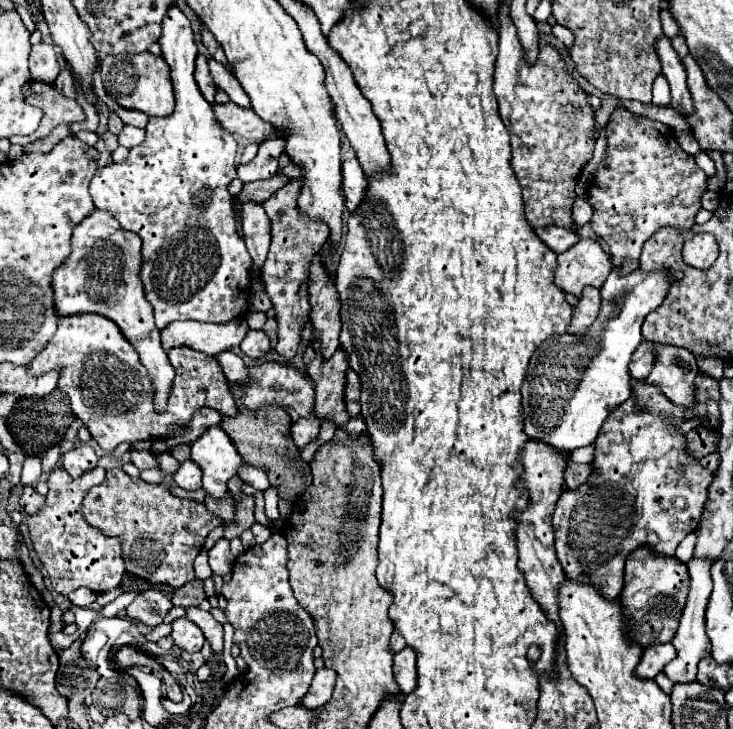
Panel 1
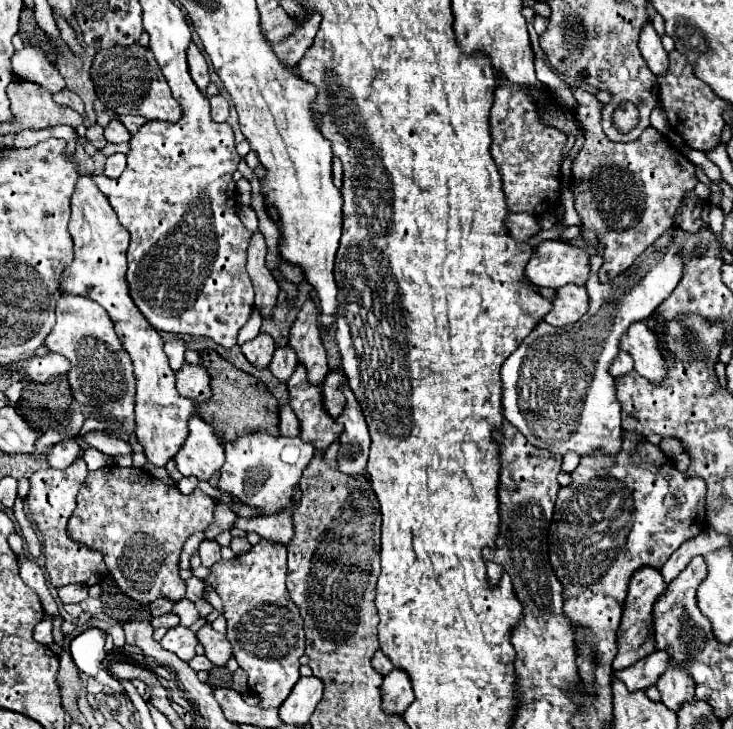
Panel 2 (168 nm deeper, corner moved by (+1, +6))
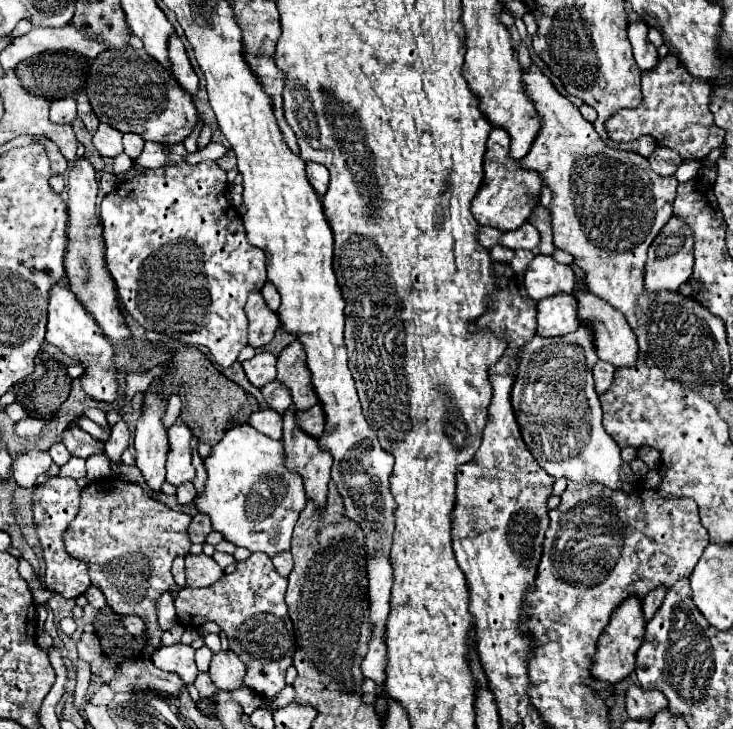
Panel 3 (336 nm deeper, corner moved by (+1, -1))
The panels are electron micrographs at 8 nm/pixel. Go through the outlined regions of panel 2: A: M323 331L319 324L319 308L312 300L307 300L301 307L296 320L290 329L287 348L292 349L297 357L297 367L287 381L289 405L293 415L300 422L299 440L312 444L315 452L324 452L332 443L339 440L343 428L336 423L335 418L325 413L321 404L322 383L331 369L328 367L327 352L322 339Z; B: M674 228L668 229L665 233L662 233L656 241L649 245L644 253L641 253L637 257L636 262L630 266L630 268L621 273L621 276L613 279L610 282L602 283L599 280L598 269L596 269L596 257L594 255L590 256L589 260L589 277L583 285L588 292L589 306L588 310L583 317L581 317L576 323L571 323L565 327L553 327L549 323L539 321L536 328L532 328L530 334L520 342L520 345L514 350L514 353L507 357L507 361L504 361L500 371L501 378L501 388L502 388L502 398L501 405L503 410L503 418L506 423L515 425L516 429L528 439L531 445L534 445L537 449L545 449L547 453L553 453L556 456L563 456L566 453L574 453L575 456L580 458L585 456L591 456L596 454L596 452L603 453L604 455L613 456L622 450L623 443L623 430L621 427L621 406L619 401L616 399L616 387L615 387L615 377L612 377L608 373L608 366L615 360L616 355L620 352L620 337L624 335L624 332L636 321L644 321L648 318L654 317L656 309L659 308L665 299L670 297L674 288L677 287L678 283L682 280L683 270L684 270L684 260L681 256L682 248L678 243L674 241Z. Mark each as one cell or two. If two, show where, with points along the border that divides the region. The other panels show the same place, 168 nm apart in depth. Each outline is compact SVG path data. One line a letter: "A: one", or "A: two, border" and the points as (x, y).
A: two, border (298, 364), (303, 367), (309, 383), (320, 385)
B: one

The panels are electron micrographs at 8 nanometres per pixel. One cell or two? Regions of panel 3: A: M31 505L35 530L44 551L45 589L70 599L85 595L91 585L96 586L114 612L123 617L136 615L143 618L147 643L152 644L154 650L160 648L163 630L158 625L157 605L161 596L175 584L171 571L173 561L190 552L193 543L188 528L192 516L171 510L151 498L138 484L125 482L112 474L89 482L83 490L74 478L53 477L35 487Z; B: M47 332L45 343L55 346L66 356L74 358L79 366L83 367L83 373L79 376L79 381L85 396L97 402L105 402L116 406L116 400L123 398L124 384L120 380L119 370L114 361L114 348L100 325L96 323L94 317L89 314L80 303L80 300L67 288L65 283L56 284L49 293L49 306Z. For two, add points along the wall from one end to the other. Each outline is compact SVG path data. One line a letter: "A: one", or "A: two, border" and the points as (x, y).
A: two, border (82, 490), (78, 510), (63, 531), (62, 541), (71, 555), (86, 564), (91, 584)
B: one

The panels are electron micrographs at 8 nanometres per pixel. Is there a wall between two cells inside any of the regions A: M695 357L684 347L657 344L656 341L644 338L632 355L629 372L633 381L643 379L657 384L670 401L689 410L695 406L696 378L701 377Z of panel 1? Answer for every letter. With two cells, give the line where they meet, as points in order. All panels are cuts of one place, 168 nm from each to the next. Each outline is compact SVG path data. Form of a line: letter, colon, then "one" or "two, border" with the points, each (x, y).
A: two, border (657, 344), (655, 348), (657, 358), (655, 364), (645, 379)

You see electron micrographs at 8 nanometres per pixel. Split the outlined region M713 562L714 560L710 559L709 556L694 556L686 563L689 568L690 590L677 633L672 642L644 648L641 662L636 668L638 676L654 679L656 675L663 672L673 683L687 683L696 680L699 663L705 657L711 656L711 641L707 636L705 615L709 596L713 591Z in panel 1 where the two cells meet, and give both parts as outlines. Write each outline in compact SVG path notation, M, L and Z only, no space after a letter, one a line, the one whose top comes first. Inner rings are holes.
M694 556L686 563L689 568L690 590L683 616L681 616L681 621L679 622L679 628L677 628L677 633L672 640L677 655L663 669L663 673L673 683L687 683L696 680L699 663L705 657L711 656L711 641L707 636L705 615L709 604L709 596L713 591L713 562L714 560L710 559L709 556Z
M672 642L644 648L641 662L636 668L636 674L645 679L654 679L656 675L663 672L669 662L676 658L676 655L677 651L674 650Z

